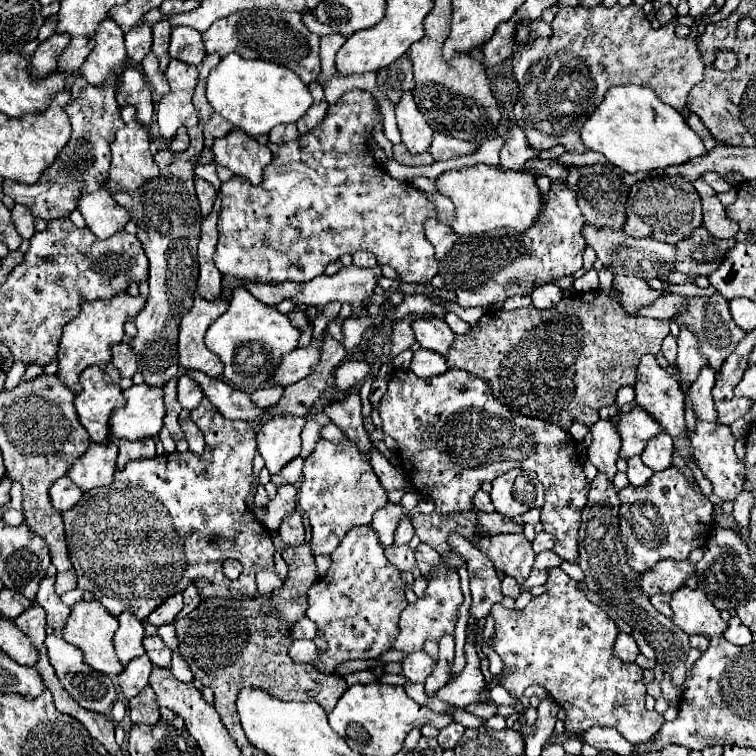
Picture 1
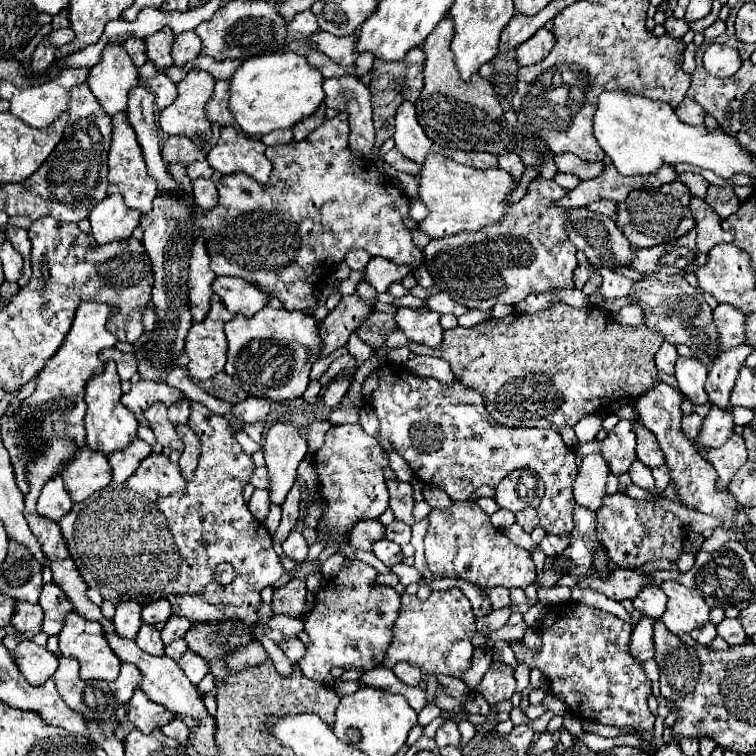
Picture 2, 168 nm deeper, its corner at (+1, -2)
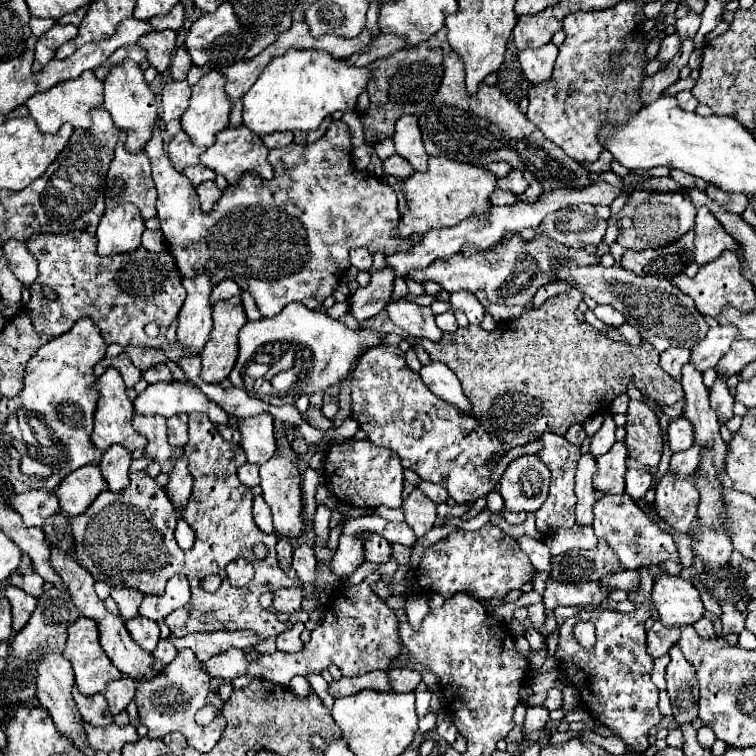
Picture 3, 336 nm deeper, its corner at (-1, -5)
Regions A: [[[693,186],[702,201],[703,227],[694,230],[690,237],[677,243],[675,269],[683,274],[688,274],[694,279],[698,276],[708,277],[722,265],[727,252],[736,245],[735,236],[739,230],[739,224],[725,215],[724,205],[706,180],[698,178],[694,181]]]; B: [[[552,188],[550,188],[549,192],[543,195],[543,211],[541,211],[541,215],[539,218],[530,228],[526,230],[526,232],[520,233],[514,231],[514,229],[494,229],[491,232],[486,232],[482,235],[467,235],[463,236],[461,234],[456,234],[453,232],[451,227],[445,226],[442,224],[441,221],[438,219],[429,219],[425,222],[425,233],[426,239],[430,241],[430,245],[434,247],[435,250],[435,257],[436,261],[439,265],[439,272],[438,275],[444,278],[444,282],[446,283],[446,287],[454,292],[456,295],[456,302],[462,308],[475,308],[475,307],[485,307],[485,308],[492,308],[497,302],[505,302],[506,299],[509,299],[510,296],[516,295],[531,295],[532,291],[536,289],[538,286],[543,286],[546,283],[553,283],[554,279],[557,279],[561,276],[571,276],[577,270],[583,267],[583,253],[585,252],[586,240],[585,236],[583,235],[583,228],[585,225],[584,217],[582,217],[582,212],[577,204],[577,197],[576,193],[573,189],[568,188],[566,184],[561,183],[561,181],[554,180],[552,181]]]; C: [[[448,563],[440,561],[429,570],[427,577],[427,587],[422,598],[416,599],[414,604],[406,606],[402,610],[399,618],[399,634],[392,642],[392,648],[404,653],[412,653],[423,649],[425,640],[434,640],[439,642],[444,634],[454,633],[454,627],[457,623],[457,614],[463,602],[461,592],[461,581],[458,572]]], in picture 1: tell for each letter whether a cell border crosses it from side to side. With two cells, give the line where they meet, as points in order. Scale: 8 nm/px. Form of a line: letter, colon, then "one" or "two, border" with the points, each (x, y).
A: two, border (703, 227), (717, 237), (734, 237)
B: one
C: one

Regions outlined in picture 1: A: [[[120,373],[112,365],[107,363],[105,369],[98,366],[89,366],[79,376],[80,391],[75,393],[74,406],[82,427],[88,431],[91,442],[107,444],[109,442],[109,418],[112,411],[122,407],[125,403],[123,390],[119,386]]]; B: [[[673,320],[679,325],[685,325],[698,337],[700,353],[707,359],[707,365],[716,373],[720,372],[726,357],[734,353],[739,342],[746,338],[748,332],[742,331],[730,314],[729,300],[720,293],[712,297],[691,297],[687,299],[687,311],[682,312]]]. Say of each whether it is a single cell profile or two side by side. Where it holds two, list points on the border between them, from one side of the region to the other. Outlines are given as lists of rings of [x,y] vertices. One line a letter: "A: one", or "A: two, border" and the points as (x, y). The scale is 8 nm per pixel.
A: one
B: one

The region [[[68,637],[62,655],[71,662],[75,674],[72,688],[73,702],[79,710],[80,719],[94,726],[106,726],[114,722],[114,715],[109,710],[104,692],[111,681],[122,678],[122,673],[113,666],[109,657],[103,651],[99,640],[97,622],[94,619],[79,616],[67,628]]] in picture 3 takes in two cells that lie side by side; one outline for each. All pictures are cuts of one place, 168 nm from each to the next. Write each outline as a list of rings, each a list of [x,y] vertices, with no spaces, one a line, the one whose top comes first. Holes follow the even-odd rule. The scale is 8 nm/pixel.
[[[79,616],[69,625],[67,633],[68,637],[62,655],[71,662],[75,674],[74,684],[77,684],[80,693],[87,696],[104,693],[111,681],[122,678],[122,673],[113,666],[111,659],[101,647],[97,622],[94,619]]]
[[[74,684],[72,697],[76,709],[79,710],[80,719],[86,723],[103,727],[114,722],[114,715],[109,710],[104,693],[87,696],[80,693],[77,684]]]

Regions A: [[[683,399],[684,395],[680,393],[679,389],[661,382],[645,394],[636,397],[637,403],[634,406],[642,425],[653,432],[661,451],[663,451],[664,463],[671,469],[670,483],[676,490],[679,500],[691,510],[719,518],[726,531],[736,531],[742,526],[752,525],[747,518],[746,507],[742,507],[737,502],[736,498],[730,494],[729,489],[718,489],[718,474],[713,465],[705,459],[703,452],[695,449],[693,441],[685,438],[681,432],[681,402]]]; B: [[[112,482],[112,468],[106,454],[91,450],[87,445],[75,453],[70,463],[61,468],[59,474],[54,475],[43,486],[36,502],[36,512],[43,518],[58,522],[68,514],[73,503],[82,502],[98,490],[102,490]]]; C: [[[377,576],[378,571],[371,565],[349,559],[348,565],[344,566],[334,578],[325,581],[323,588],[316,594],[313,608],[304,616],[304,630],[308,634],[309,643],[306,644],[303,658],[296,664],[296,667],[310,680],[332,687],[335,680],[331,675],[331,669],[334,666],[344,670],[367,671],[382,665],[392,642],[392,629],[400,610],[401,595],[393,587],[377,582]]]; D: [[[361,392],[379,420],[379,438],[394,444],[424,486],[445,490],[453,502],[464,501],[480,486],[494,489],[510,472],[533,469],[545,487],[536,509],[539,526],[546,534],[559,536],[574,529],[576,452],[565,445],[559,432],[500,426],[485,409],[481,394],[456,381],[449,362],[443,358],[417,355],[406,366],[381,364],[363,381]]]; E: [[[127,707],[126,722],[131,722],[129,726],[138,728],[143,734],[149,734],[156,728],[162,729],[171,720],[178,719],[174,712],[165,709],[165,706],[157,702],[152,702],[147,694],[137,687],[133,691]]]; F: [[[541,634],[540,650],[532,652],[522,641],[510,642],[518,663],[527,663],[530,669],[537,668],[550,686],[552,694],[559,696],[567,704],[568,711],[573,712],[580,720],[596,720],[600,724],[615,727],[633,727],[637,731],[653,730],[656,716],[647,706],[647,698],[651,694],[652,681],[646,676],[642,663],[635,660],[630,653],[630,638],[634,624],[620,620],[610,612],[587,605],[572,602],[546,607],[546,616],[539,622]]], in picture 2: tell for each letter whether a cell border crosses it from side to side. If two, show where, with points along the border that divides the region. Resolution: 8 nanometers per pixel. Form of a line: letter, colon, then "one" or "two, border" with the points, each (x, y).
A: one
B: two, border (59, 473), (64, 490), (73, 502)
C: one
D: two, border (404, 366), (417, 375), (432, 377), (442, 383), (455, 381)
E: one
F: one

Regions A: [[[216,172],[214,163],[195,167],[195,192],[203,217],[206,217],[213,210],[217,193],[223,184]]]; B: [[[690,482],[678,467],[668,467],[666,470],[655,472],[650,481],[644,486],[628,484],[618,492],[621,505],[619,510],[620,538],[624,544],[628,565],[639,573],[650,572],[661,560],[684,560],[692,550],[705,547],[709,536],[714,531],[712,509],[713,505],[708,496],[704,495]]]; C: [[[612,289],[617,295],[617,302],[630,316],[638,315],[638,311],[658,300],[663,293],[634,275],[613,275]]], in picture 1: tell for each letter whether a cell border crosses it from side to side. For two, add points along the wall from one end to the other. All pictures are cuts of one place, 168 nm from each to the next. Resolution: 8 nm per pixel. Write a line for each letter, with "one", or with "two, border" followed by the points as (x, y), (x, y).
A: two, border (195, 176), (198, 175), (205, 179), (217, 192)
B: one
C: one

